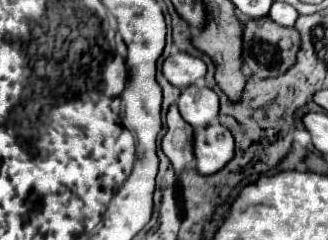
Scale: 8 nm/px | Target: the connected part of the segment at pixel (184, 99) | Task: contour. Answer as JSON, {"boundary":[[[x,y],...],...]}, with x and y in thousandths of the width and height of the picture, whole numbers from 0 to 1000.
{"boundary":[[[585,350],[555,375],[543,408],[543,450],[555,492],[591,533],[610,542],[665,492],[665,392],[616,350]]]}

